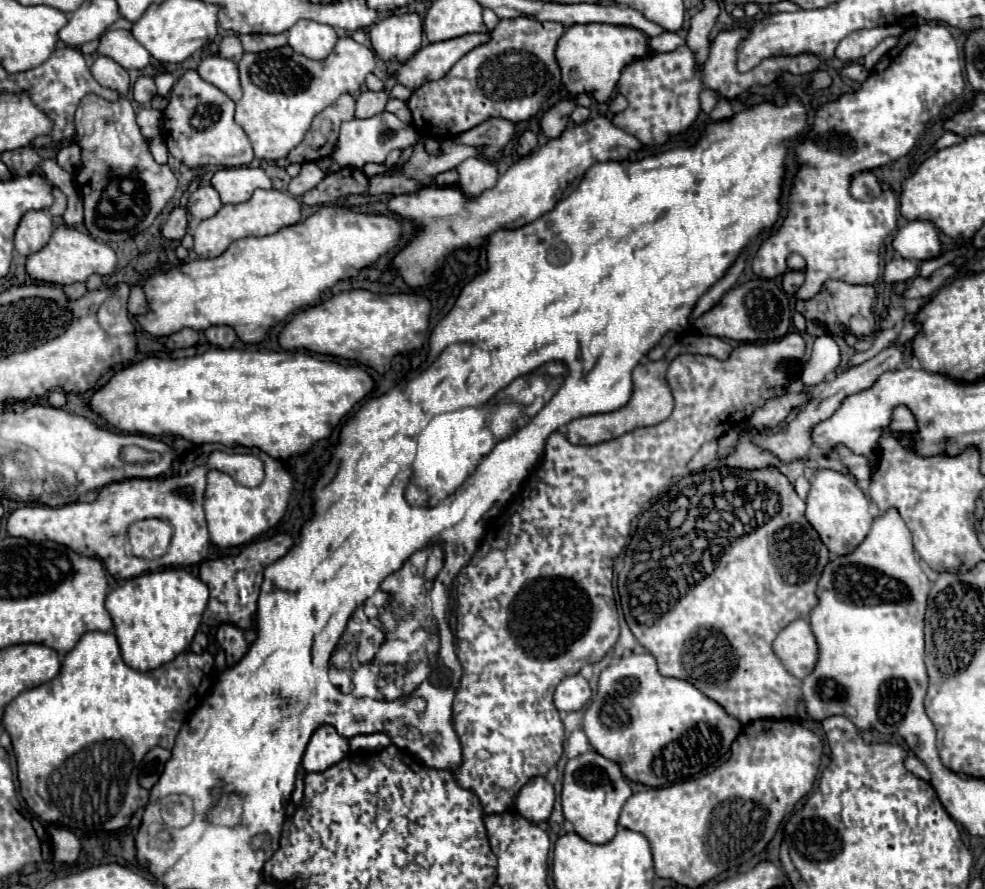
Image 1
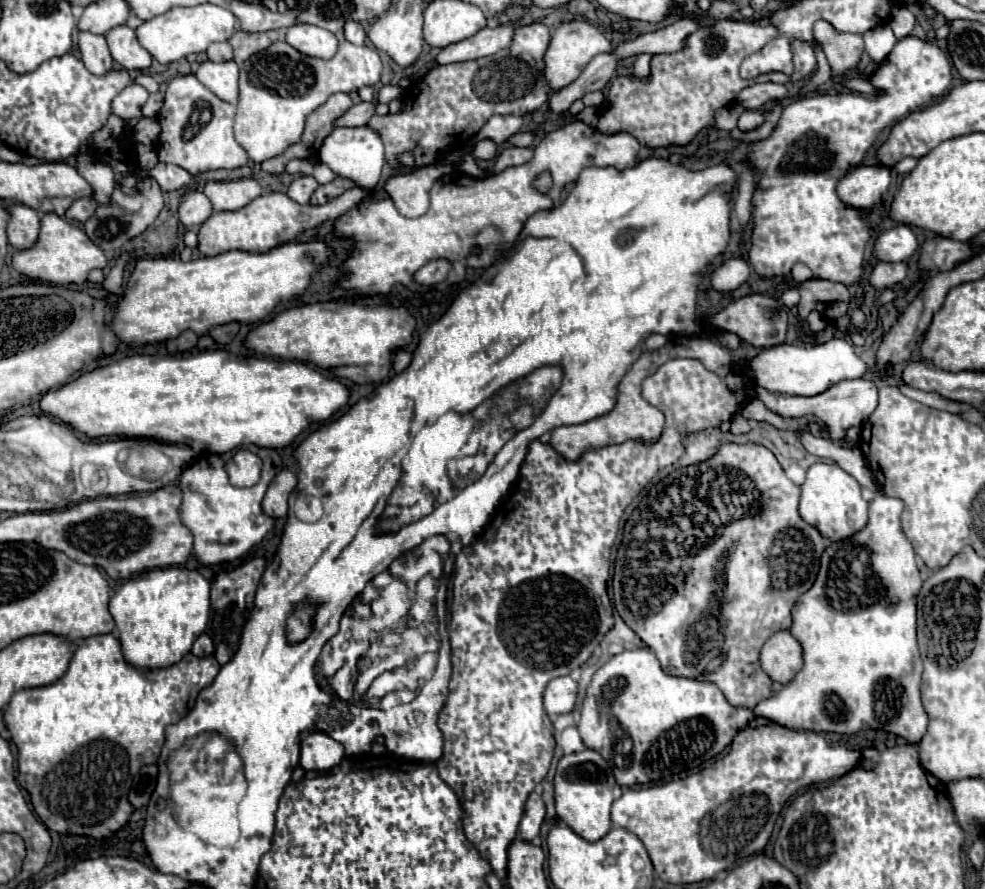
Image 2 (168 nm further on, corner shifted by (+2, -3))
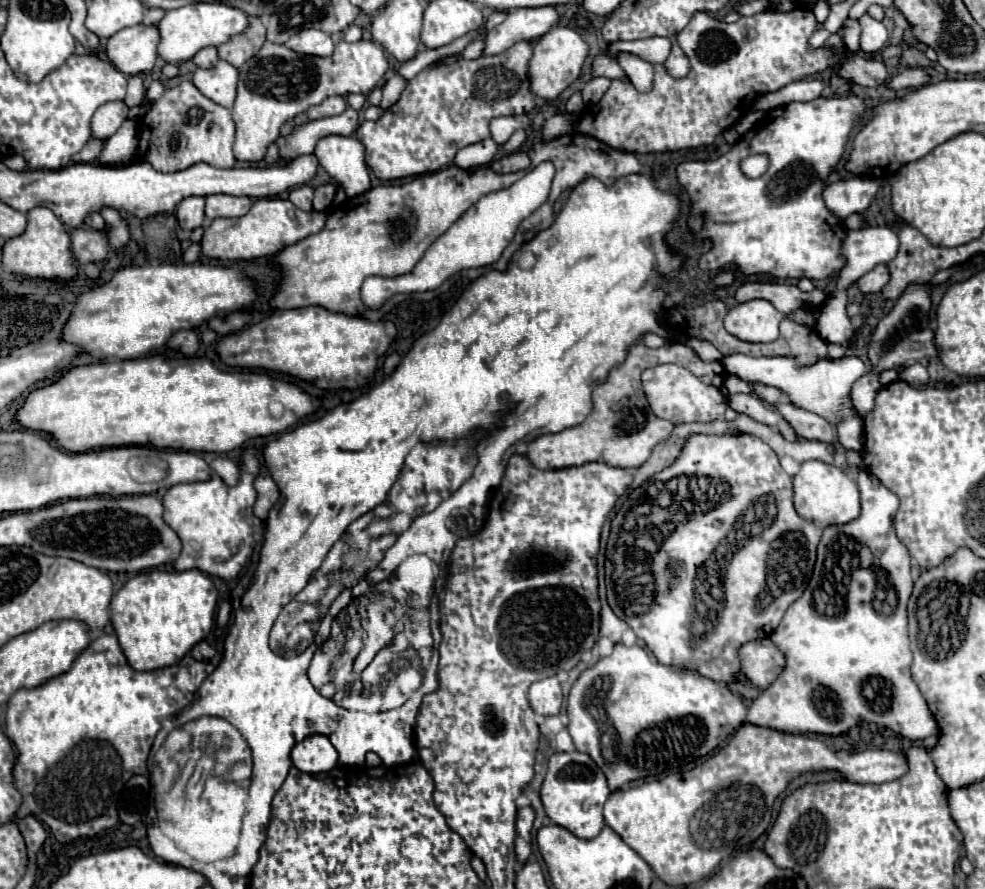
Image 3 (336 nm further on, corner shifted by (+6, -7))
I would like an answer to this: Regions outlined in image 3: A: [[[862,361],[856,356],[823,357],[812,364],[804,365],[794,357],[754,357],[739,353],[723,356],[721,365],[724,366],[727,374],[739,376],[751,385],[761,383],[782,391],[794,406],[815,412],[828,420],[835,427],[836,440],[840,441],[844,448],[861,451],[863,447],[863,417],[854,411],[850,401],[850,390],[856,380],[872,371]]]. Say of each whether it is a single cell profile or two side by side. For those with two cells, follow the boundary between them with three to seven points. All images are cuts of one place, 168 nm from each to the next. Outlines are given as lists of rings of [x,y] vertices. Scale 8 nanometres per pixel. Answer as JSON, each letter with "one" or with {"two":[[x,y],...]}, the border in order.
{"A":"one"}

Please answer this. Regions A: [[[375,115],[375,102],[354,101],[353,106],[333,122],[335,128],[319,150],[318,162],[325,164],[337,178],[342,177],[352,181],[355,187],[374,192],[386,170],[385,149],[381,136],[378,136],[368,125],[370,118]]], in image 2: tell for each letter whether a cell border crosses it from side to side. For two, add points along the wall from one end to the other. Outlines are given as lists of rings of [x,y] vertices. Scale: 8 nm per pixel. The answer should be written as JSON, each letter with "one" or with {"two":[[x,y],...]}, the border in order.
{"A":{"two":[[367,125],[351,126],[335,127]]}}

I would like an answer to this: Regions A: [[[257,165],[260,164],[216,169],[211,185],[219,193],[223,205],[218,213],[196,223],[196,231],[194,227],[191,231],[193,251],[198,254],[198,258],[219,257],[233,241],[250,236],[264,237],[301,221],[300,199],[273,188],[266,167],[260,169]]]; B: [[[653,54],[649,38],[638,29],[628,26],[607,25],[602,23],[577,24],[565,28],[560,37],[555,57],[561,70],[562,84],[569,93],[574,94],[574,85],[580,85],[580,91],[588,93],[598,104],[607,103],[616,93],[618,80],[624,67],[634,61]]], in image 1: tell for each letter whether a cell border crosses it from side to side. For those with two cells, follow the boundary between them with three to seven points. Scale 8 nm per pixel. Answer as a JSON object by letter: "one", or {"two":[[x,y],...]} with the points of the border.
{"A":{"two":[[272,188],[264,189],[258,187],[244,202],[223,204]]},"B":"one"}

